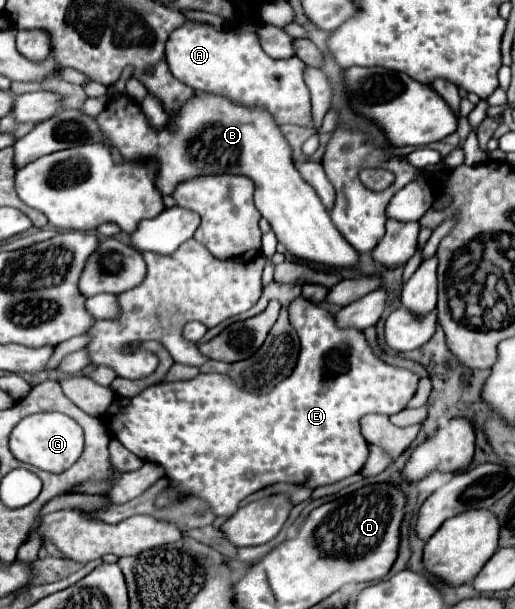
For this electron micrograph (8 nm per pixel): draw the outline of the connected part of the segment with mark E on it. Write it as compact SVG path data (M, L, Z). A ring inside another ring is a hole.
M297 297L289 307L289 321L299 333L301 353L293 373L271 393L251 395L241 391L229 375L205 373L189 381L147 387L133 399L115 399L103 415L103 423L111 435L131 453L143 461L155 461L165 469L169 487L155 497L157 509L185 497L199 497L211 507L215 517L231 517L247 495L269 485L295 483L317 489L351 477L363 469L369 457L369 445L361 435L361 417L369 413L399 413L417 391L419 377L415 373L381 363L369 349L363 331L339 331L333 315L311 301Z

